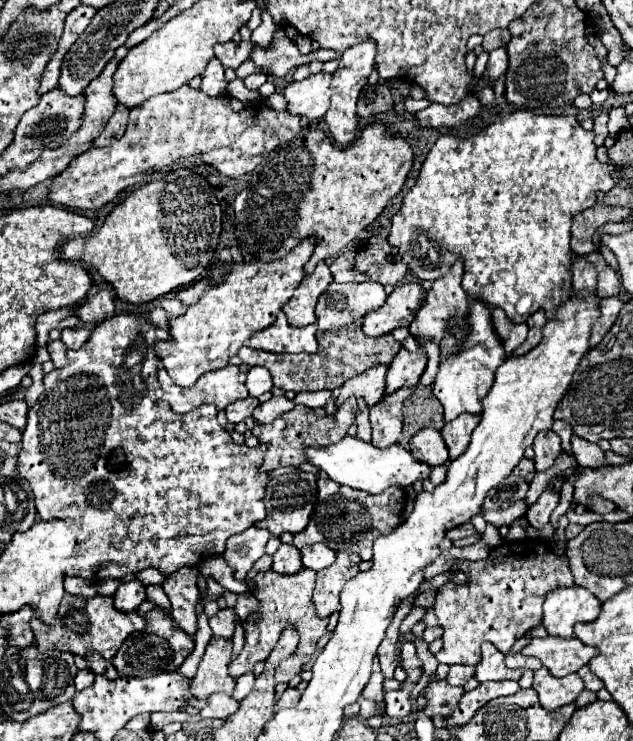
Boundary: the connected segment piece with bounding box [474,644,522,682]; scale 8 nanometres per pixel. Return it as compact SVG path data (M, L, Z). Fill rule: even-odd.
M482 644L482 662L476 666L474 678L478 682L490 682L490 680L520 680L522 672L510 670L504 664L504 654L496 650L492 644Z

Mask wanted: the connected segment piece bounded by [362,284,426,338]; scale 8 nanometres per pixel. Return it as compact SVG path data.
M418 284L396 286L394 292L388 296L386 304L364 318L364 326L362 326L364 334L376 338L390 334L400 326L410 326L424 298L426 298L426 290Z

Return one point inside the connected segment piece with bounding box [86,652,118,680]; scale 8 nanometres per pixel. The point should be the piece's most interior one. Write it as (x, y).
(98, 665)

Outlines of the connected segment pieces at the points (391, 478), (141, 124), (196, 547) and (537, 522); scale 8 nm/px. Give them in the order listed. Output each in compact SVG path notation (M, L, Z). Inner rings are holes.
M346 436L340 442L328 446L328 448L306 448L308 460L318 466L322 472L326 472L334 482L364 490L368 494L382 494L390 486L408 488L416 480L426 480L432 472L432 466L418 462L412 458L408 450L404 450L400 444L392 444L388 448L376 448L370 442L364 442L360 438Z
M188 84L170 94L158 94L140 108L130 110L128 130L120 140L104 148L90 148L74 158L68 168L58 174L50 188L50 202L66 208L100 210L112 202L122 190L142 182L146 174L168 172L172 162L188 156L200 158L228 178L240 178L252 172L274 150L286 146L302 130L300 116L270 110L262 100L248 104L242 112L234 112L230 96L208 96Z
M130 312L116 314L108 320L104 320L100 326L94 328L92 336L80 350L68 352L70 358L62 370L52 370L50 374L44 376L44 398L40 398L28 412L28 424L26 424L26 430L22 436L22 452L18 456L18 472L28 480L30 488L34 492L36 510L38 510L40 520L66 520L76 532L76 548L68 562L68 568L64 570L66 576L78 576L92 584L96 584L100 580L108 580L108 578L122 578L126 574L138 574L144 568L156 568L164 576L170 576L184 566L198 566L202 560L222 554L224 544L232 534L240 534L246 528L250 528L254 522L266 518L262 498L264 498L264 488L268 484L268 474L262 474L260 466L262 466L268 446L258 444L256 448L248 448L246 444L242 444L242 446L234 444L230 434L216 422L214 404L204 404L204 408L196 408L184 416L180 416L180 414L172 412L172 408L168 408L168 402L162 400L162 390L160 390L160 384L156 378L156 372L160 370L160 360L154 352L154 342L162 340L162 338L168 338L166 330L152 326L146 318L144 318L144 330L142 330L142 320ZM134 344L138 344L138 350L144 356L138 360L136 366L128 368L126 360L128 360L130 346L134 346Z
M544 490L542 496L538 498L538 502L532 508L528 508L528 512L526 512L526 520L530 522L530 526L534 526L538 530L542 526L546 526L548 520L550 520L552 510L558 506L558 500L560 500L560 494Z

